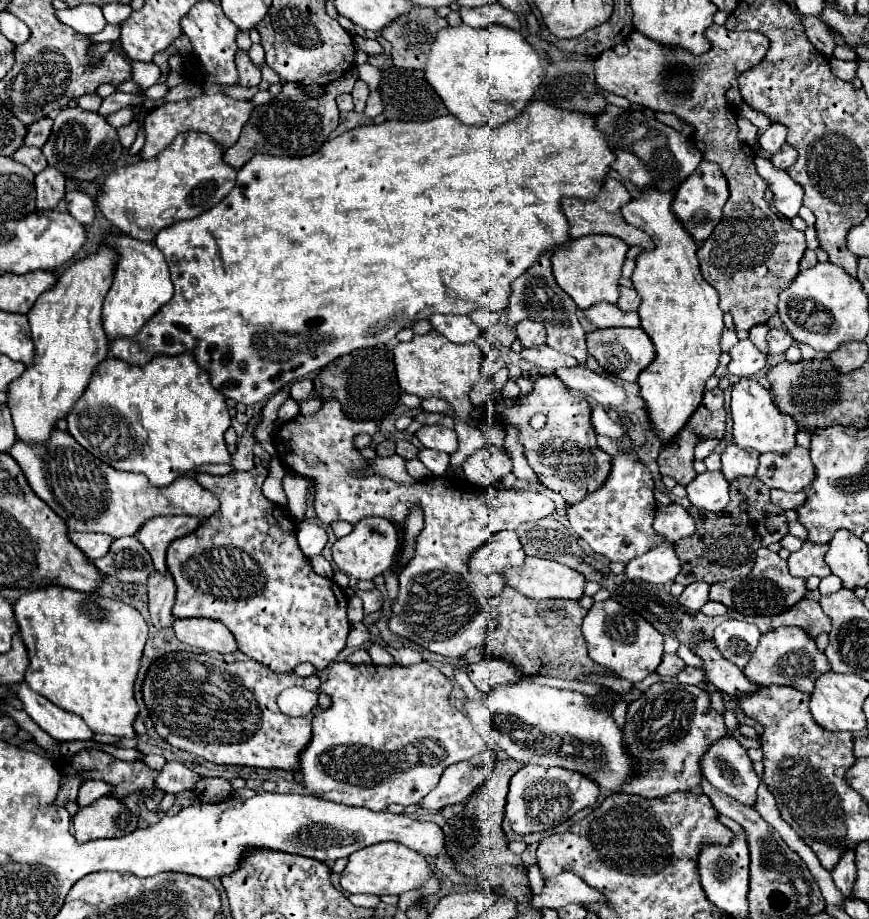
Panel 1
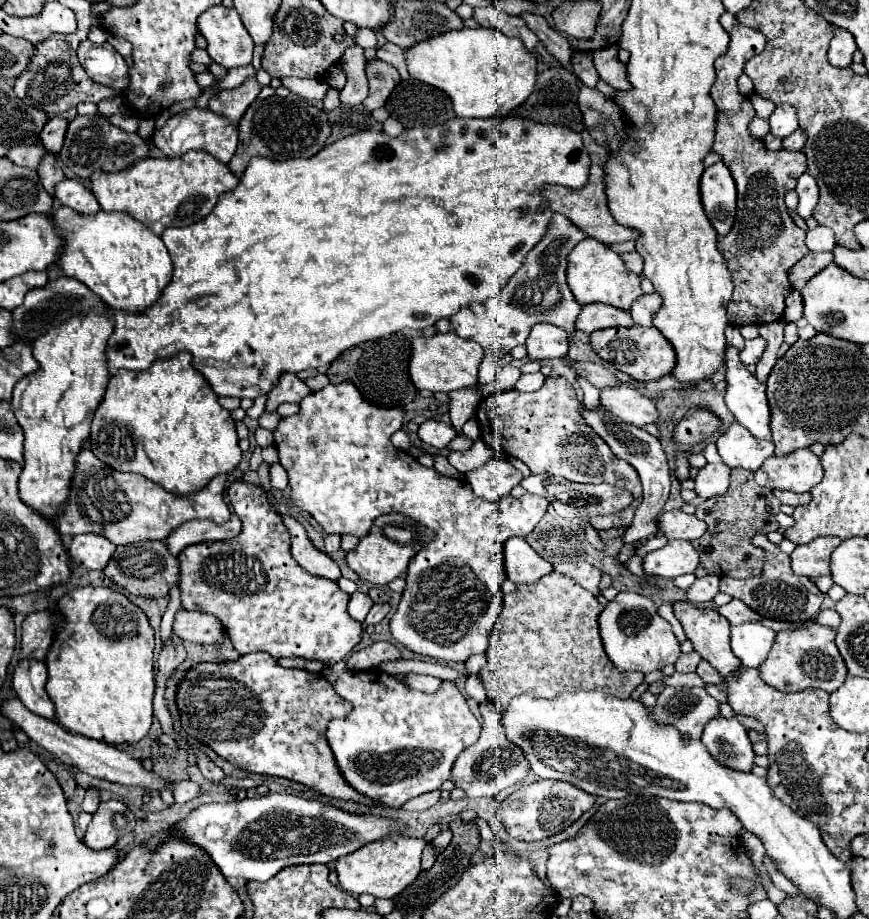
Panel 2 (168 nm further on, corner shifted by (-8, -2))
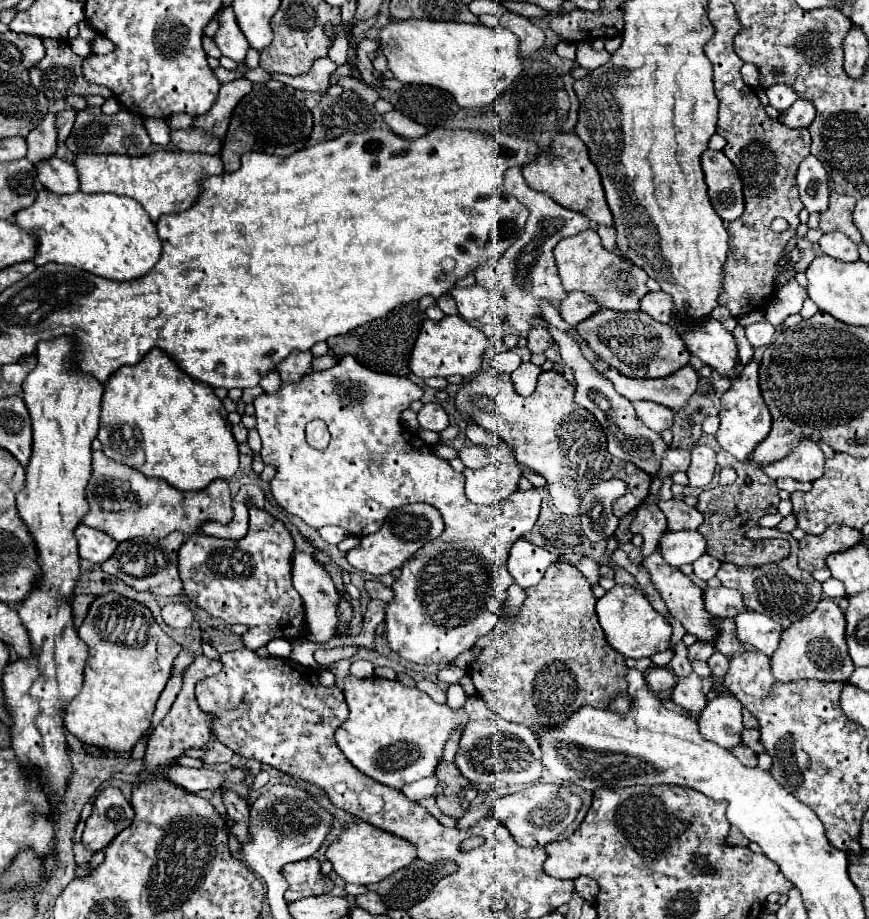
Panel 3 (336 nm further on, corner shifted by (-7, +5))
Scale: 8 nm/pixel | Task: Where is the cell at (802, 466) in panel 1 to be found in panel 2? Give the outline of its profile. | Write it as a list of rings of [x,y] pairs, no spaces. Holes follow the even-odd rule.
[[[798,449],[790,455],[772,455],[756,471],[756,483],[768,489],[788,489],[806,493],[822,479],[820,459],[810,449]]]

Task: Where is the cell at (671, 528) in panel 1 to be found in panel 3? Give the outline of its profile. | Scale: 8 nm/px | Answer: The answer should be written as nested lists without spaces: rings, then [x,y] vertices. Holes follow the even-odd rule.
[[[673,498],[669,502],[659,502],[659,508],[667,516],[669,530],[687,530],[687,528],[695,530],[703,524],[703,514],[693,506],[687,506],[679,498]]]

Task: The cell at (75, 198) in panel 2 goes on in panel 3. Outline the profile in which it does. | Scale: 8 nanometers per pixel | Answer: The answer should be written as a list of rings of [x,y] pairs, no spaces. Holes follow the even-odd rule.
[[[53,156],[37,162],[37,176],[43,186],[55,194],[71,194],[79,190],[79,178],[73,164]]]

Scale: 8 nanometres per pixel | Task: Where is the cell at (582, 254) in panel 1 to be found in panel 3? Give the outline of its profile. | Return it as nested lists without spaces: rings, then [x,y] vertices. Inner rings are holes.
[[[585,230],[577,236],[565,238],[559,242],[559,246],[553,248],[555,262],[559,268],[559,276],[563,282],[563,288],[567,292],[579,290],[585,292],[595,300],[601,308],[611,310],[639,310],[639,300],[649,292],[647,290],[647,272],[635,264],[631,264],[625,258],[619,258],[617,254],[605,250],[601,246],[601,238],[595,230]]]

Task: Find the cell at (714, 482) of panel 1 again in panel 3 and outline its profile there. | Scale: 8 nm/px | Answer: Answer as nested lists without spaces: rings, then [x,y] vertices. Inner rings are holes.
[[[695,446],[691,450],[691,466],[687,468],[689,486],[705,486],[715,472],[715,452],[709,446]]]

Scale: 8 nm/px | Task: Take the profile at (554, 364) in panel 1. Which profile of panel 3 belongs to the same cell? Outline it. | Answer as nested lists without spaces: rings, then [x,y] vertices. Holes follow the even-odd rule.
[[[691,364],[679,368],[671,378],[627,378],[611,368],[605,376],[621,396],[629,400],[649,400],[671,410],[685,408],[699,382],[697,370]]]

